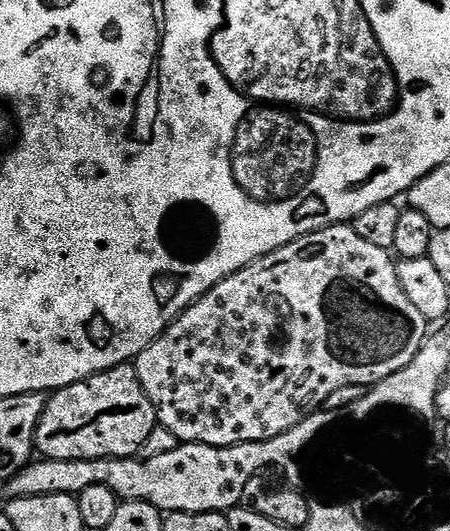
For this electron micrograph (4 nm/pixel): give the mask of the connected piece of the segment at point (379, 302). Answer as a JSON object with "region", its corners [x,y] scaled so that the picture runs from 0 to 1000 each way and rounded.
{"region":[[[760,420],[667,444],[600,478],[576,482],[560,497],[484,531],[467,548],[436,563],[340,648],[324,652],[316,667],[302,670],[298,684],[307,719],[316,719],[316,734],[342,765],[353,804],[378,810],[378,817],[387,817],[413,836],[500,844],[556,832],[591,832],[600,825],[656,814],[662,795],[684,791],[693,782],[700,785],[720,768],[724,750],[742,742],[742,734],[769,734],[769,727],[804,727],[816,733],[847,716],[867,712],[880,699],[893,697],[893,689],[920,682],[920,667],[929,667],[953,631],[956,605],[938,599],[938,589],[911,569],[902,546],[893,546],[880,499],[882,492],[864,469],[829,463],[771,420]]]}

